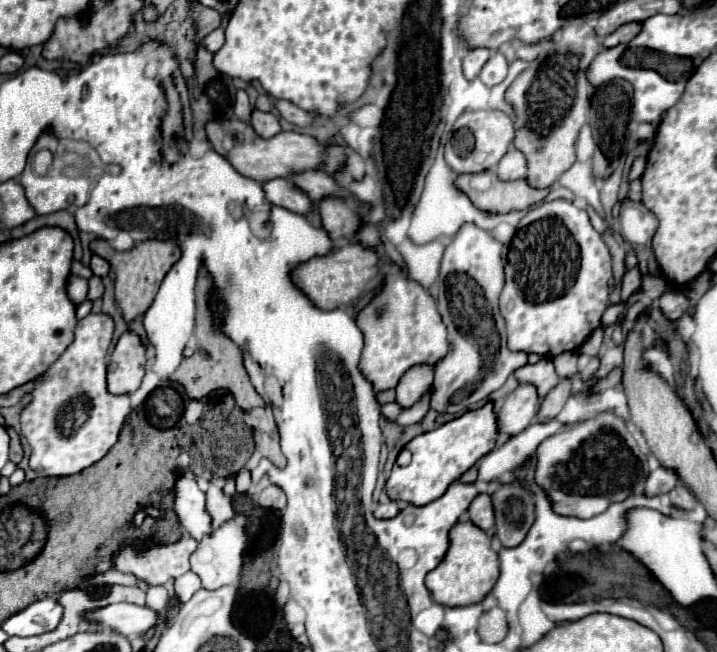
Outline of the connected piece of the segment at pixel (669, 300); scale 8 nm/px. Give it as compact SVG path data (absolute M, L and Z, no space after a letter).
M665 290L659 298L659 308L671 324L677 324L685 314L689 314L689 310L681 310L681 304L685 304L685 302L687 302L687 296L683 292Z

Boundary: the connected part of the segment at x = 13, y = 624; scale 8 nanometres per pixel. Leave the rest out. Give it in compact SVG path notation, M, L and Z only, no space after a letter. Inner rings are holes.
M43 598L33 604L29 604L25 610L19 610L17 614L9 616L1 630L5 630L7 636L33 636L43 634L47 630L53 630L63 616L63 608L55 598Z

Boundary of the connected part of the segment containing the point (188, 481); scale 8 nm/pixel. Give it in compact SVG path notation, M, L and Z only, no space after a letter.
M185 474L175 484L177 496L175 496L175 512L181 522L181 526L197 540L205 538L211 530L211 518L205 508L205 492L199 490L193 476Z

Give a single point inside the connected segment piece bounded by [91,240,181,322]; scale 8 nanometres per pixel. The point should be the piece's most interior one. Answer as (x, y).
(138, 272)

